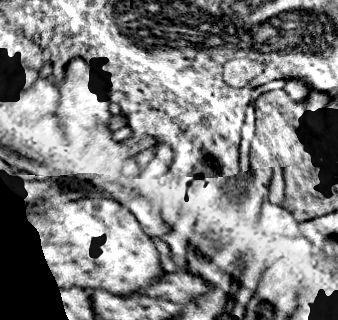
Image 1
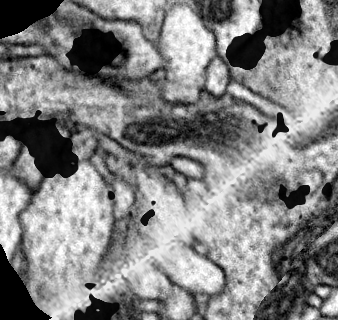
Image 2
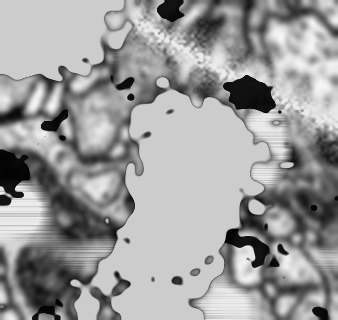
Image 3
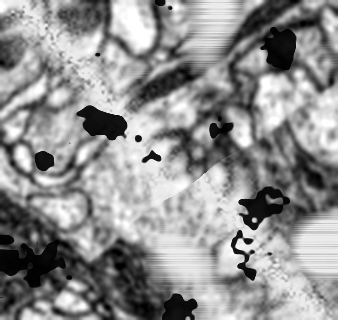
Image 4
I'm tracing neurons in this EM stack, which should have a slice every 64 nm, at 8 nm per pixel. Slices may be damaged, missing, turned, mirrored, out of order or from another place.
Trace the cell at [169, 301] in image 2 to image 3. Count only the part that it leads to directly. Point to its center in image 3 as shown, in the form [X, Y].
[293, 270]

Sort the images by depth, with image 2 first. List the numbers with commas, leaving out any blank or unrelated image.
2, 1, 4, 3

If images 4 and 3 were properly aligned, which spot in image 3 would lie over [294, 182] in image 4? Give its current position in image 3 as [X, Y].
[330, 178]

